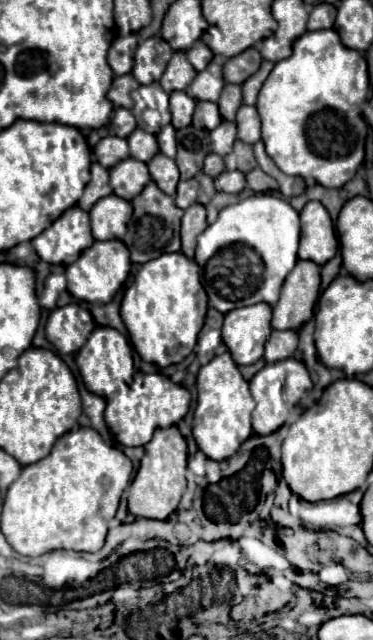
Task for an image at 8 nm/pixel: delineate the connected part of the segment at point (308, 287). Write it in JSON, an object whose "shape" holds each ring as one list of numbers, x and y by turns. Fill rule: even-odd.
{"shape":[[299,260,291,276,283,282,279,302,273,306,271,326,275,330,299,330,313,318,313,308,321,286,321,266]]}

